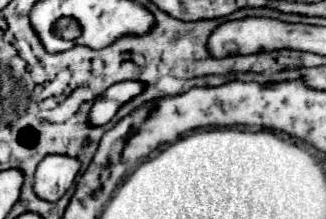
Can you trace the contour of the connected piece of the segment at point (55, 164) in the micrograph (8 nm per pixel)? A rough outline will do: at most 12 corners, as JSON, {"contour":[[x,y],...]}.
{"contour":[[47,155],[37,165],[33,191],[59,201],[73,185],[79,161]]}

